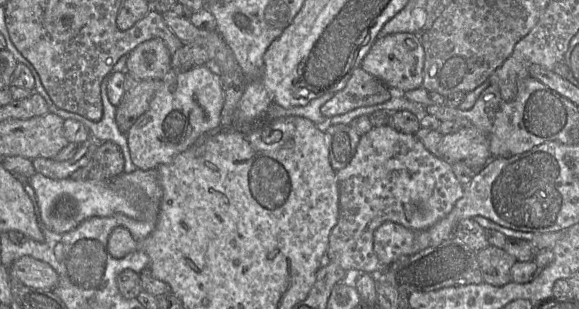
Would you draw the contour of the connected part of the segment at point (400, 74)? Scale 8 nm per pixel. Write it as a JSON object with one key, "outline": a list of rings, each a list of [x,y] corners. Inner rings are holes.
{"outline":[[[395,33],[378,37],[363,58],[360,67],[395,93],[404,93],[421,87],[425,53],[420,37],[421,33]]]}

